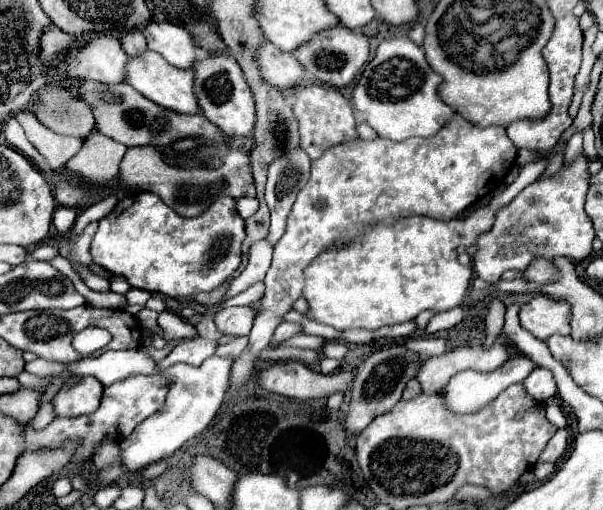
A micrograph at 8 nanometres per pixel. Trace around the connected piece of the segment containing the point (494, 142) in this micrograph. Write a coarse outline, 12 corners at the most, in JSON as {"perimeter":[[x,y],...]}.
{"perimeter":[[455,115],[433,137],[349,141],[311,163],[229,391],[329,245],[399,217],[455,219],[517,147]]}

